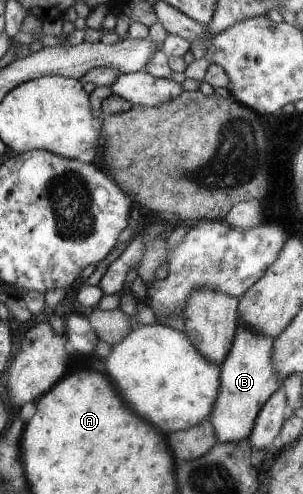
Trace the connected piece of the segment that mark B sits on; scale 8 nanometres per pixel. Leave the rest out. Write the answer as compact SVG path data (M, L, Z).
M238 325L235 340L226 360L222 361L221 390L216 408L208 419L214 427L218 443L233 443L248 439L263 404L282 388L281 378L275 369L275 340L257 333L246 325Z

